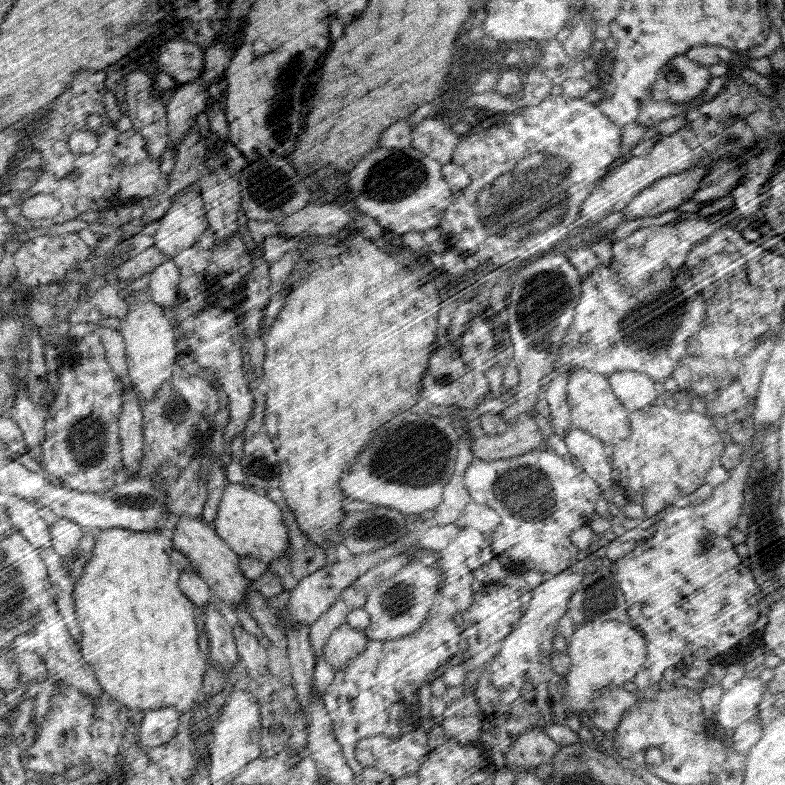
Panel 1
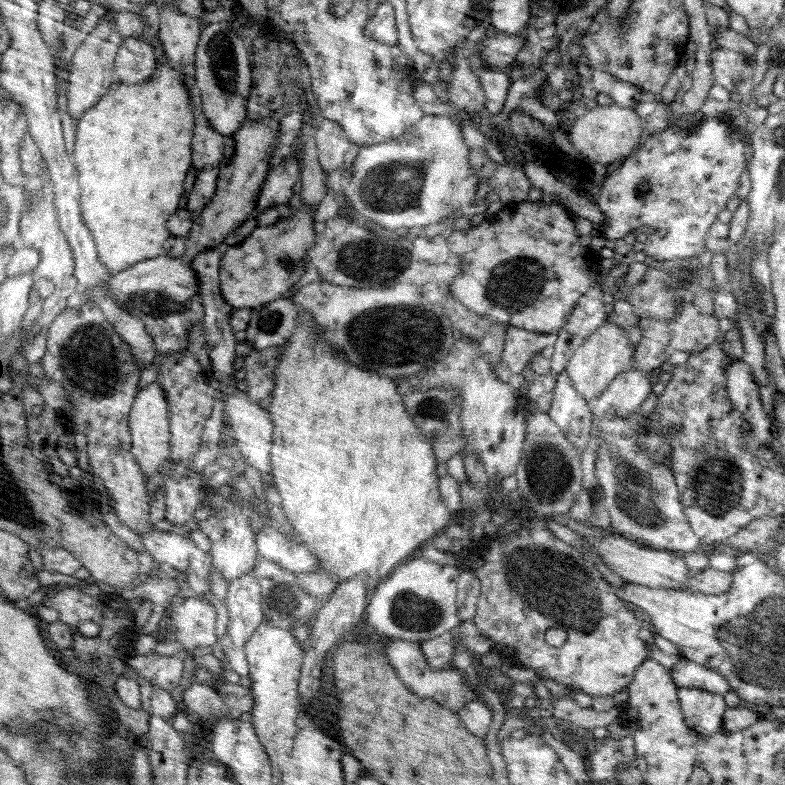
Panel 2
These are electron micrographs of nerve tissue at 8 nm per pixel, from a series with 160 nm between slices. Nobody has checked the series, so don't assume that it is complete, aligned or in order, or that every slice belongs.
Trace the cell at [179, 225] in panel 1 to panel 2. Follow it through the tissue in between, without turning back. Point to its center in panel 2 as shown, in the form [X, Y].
[178, 551]

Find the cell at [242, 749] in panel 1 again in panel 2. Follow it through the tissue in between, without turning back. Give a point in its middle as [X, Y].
[223, 68]

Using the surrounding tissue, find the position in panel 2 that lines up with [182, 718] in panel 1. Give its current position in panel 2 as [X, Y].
[167, 78]

